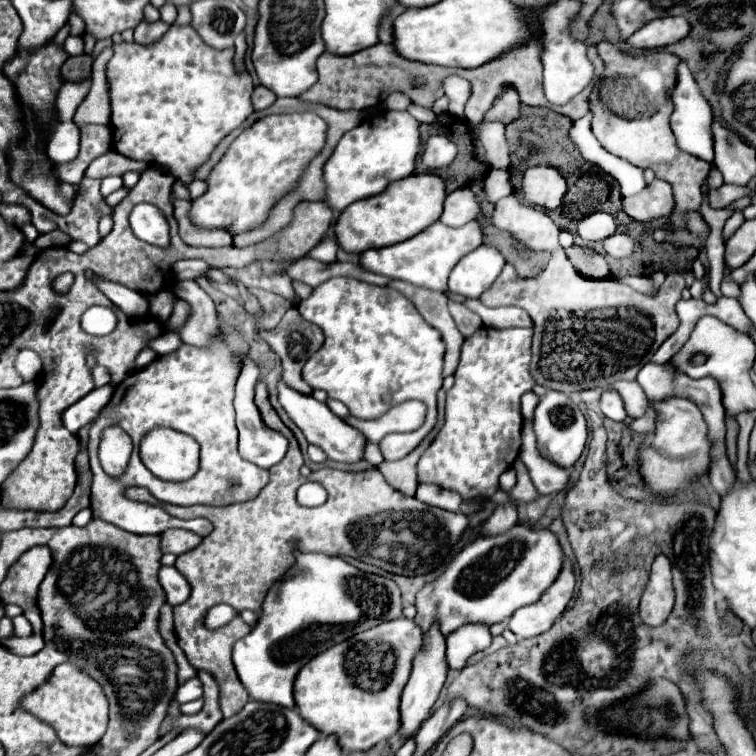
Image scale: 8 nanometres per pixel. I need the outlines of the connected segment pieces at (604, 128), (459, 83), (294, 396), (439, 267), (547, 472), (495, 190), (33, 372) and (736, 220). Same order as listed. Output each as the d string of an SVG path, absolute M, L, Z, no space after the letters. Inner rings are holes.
M600 42L598 54L606 62L606 82L602 80L600 86L596 86L590 94L590 106L594 106L592 124L590 124L592 134L596 136L600 146L610 154L620 156L638 168L644 168L644 170L652 168L656 178L672 184L676 208L670 216L670 226L656 230L654 238L658 242L670 242L674 246L700 248L702 244L700 238L692 234L686 226L686 214L700 212L702 198L704 198L702 184L708 176L710 164L680 150L670 130L670 114L674 108L670 100L670 88L674 88L676 84L678 56L666 50L632 56L618 50L612 42Z
M450 76L444 80L446 96L450 96L450 114L456 118L464 118L462 110L470 96L470 82L460 76Z
M284 380L278 382L278 402L282 404L282 408L288 412L290 420L304 432L306 440L310 444L320 446L328 458L336 460L336 462L356 462L362 458L364 454L364 444L366 438L352 426L348 426L346 422L342 422L336 414L330 412L330 408L318 400L314 400L308 394L296 392L294 388L288 388L288 384Z
M436 222L436 224L428 226L424 232L420 232L416 238L410 238L410 240L404 240L400 244L386 246L386 248L366 250L360 256L360 264L364 268L368 268L370 272L376 272L376 274L382 274L388 278L396 278L396 280L404 280L404 282L410 282L416 286L430 288L430 290L446 292L448 290L446 282L448 282L450 270L456 266L456 262L462 256L466 256L480 244L482 244L482 230L480 230L478 222L470 222L460 228L450 228L442 222Z
M524 420L520 458L526 464L530 478L540 494L554 494L566 488L570 480L570 472L566 468L560 468L558 464L552 464L552 460L544 458L538 452L536 434L532 430L532 420Z
M490 170L486 180L484 180L484 192L490 202L498 202L500 198L512 194L512 184L510 184L510 172L508 170Z
M22 350L16 358L16 370L24 380L36 380L40 374L40 356L36 356L32 350Z
M734 210L732 216L726 220L726 226L724 226L724 236L730 236L732 232L738 230L738 226L744 222L744 216L740 210Z

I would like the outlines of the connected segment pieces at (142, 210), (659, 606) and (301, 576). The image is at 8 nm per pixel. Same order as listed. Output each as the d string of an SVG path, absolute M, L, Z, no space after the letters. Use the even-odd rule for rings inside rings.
M138 204L130 214L130 228L136 238L154 244L168 246L168 222L152 204Z
M660 554L652 564L650 582L644 590L640 602L640 618L650 626L660 626L668 618L674 604L674 588L672 588L672 572L670 560Z
M300 552L296 554L296 566L292 568L304 570L280 580L278 598L276 586L266 594L256 626L248 636L234 644L234 666L250 698L280 704L284 708L296 706L294 700L290 704L292 684L298 670L308 660L358 632L374 628L384 620L402 616L400 588L394 580L364 574L362 570L344 562L340 556ZM348 588L354 588L354 596L348 592Z

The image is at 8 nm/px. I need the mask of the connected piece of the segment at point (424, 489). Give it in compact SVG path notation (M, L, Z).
M418 484L416 498L424 504L430 504L430 506L436 506L442 510L450 510L450 512L458 512L460 504L464 502L458 492L440 488L436 484Z

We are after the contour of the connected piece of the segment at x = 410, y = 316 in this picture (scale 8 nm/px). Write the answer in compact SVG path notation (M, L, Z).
M330 278L314 288L306 300L300 300L296 308L304 320L320 326L326 336L324 346L312 354L302 368L302 378L312 388L320 388L328 398L344 402L350 414L362 420L378 418L406 400L420 400L426 404L426 422L418 430L408 434L386 434L378 442L384 460L400 460L412 452L436 424L436 392L442 388L442 342L430 342L430 326L416 306L390 286L374 286L354 278Z

